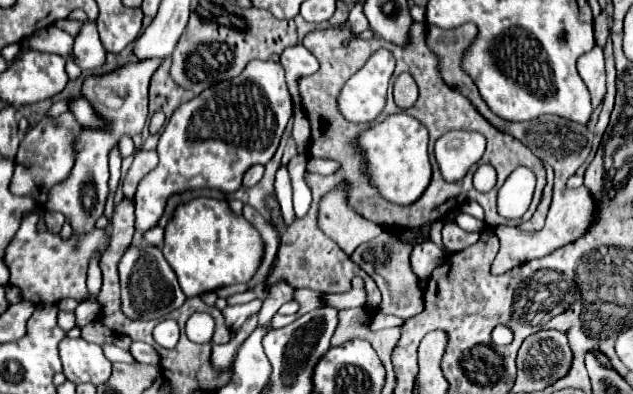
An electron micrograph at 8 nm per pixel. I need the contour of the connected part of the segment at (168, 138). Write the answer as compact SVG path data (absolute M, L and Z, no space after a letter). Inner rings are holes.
M251 61L239 77L219 83L219 85L203 91L201 95L193 97L191 101L183 103L173 113L165 131L159 137L159 145L157 145L159 165L147 177L143 177L137 187L137 193L133 199L135 237L133 237L131 245L139 245L139 239L143 239L143 233L157 225L157 221L161 219L161 215L165 211L167 199L171 195L177 195L177 193L183 193L189 189L199 189L199 187L217 189L221 193L235 193L241 187L243 173L251 165L255 165L255 163L265 165L275 155L277 145L281 141L281 135L283 135L291 115L293 115L293 103L291 103L287 85L285 85L285 71L275 61Z

